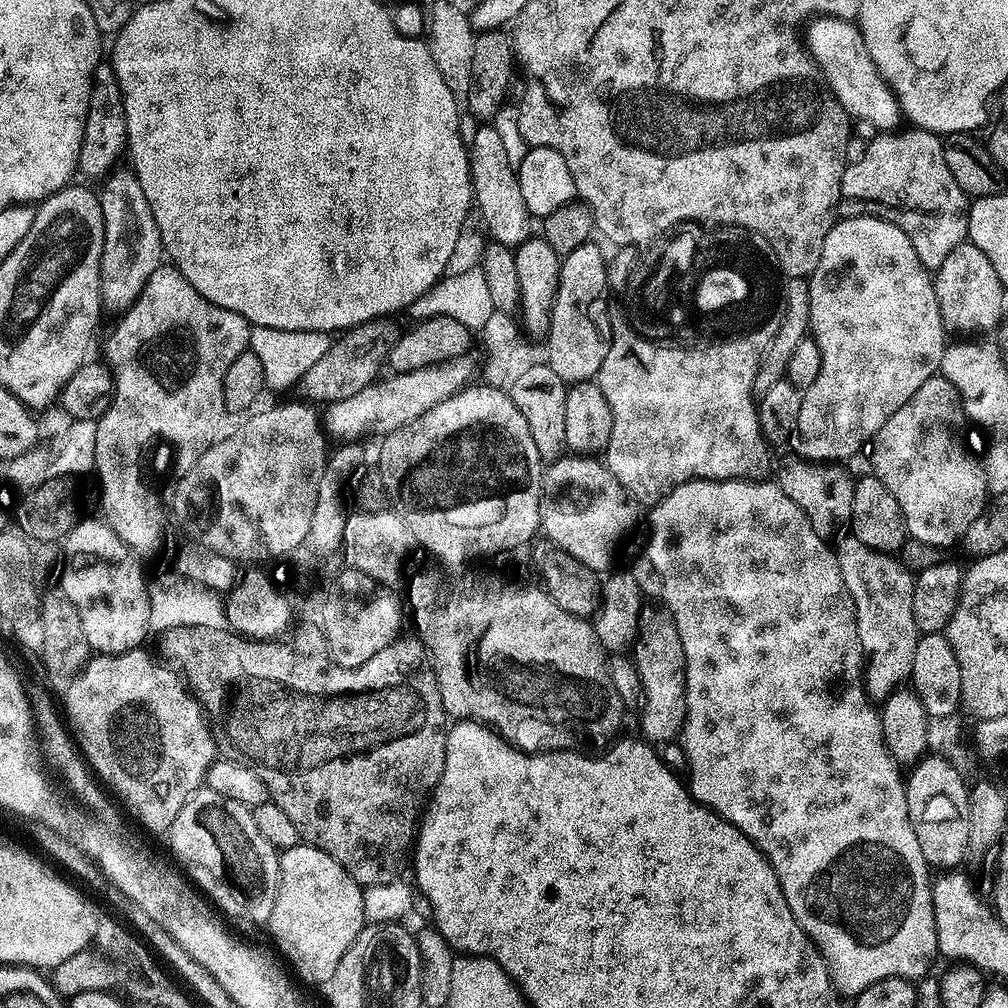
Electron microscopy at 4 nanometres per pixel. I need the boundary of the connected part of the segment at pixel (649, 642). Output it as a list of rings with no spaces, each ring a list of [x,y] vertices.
[[[671,615],[656,616],[648,624],[648,630],[639,639],[635,647],[634,663],[640,676],[640,685],[644,689],[640,728],[643,739],[653,746],[661,746],[667,740],[681,735],[686,715],[686,697],[684,694],[684,651],[682,638],[678,638],[676,624]]]

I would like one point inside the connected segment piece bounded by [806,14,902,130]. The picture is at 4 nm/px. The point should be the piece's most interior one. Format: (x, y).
(835, 43)

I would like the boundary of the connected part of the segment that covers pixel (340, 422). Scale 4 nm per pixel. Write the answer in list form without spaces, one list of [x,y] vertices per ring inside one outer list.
[[[456,366],[419,368],[418,371],[392,374],[389,377],[389,380],[384,380],[385,378],[377,379],[362,390],[358,390],[358,394],[350,394],[350,398],[342,398],[338,402],[327,405],[322,412],[322,427],[325,433],[331,439],[333,436],[334,439],[338,440],[336,442],[356,442],[364,438],[360,436],[368,436],[371,432],[380,432],[379,434],[393,432],[410,422],[414,422],[414,418],[426,414],[426,410],[438,406],[438,402],[450,398],[462,387],[460,372],[456,369]]]

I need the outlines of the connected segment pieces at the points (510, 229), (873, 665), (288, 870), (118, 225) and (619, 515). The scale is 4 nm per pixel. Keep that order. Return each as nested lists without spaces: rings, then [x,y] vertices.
[[[482,124],[472,136],[468,144],[468,161],[471,166],[472,189],[477,211],[482,216],[487,235],[500,244],[519,247],[531,237],[530,223],[532,217],[529,208],[523,201],[522,190],[518,185],[516,166],[510,162],[502,138],[499,137],[495,125]]]
[[[845,535],[845,540],[834,544],[834,551],[840,560],[842,578],[846,582],[846,590],[854,598],[854,610],[856,611],[856,625],[858,626],[858,638],[862,642],[864,651],[864,689],[868,692],[869,700],[883,702],[897,691],[911,677],[914,666],[914,650],[918,646],[922,633],[916,629],[914,622],[914,586],[916,585],[913,573],[901,563],[895,555],[878,550],[870,550],[854,535]]]
[[[303,842],[295,844],[292,848],[283,849],[279,857],[278,894],[274,898],[274,910],[270,910],[266,931],[272,935],[277,948],[275,951],[282,957],[283,963],[297,977],[300,975],[308,984],[323,986],[334,974],[338,962],[342,962],[342,954],[350,950],[350,946],[356,941],[360,931],[366,927],[362,906],[364,888],[354,878],[350,878],[350,874],[346,874],[346,870],[338,866],[338,862],[330,858],[330,854],[318,850],[312,844]]]
[[[116,170],[103,181],[104,192],[99,193],[105,210],[104,249],[100,259],[100,302],[105,313],[123,314],[140,297],[150,274],[161,267],[162,249],[158,226],[142,194],[142,186],[135,172]]]
[[[565,454],[547,465],[544,494],[542,501],[543,535],[574,558],[578,558],[578,562],[582,562],[591,572],[607,573],[608,563],[611,562],[612,555],[615,554],[616,547],[620,544],[620,539],[636,524],[637,505],[630,499],[622,482],[618,482],[618,478],[610,474],[608,465],[603,459]]]

